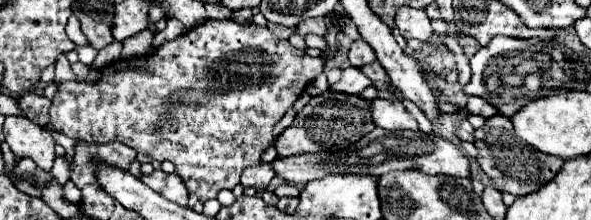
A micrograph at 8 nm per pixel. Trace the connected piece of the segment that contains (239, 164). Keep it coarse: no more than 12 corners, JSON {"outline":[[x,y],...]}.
{"outline":[[207,19],[51,125],[233,189],[325,69],[267,27]]}

